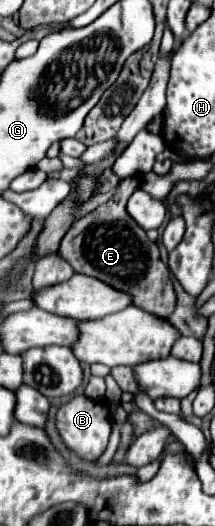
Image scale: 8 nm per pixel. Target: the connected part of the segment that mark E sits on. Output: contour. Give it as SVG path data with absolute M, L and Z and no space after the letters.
M137 176L123 178L119 182L119 190L115 196L101 204L91 214L73 222L67 234L61 240L59 254L73 266L75 272L99 278L105 284L121 290L123 294L131 294L133 306L155 314L157 318L167 320L175 310L175 290L171 282L171 272L167 264L161 260L159 246L151 242L145 230L135 224L135 220L127 214L129 196L141 186Z

